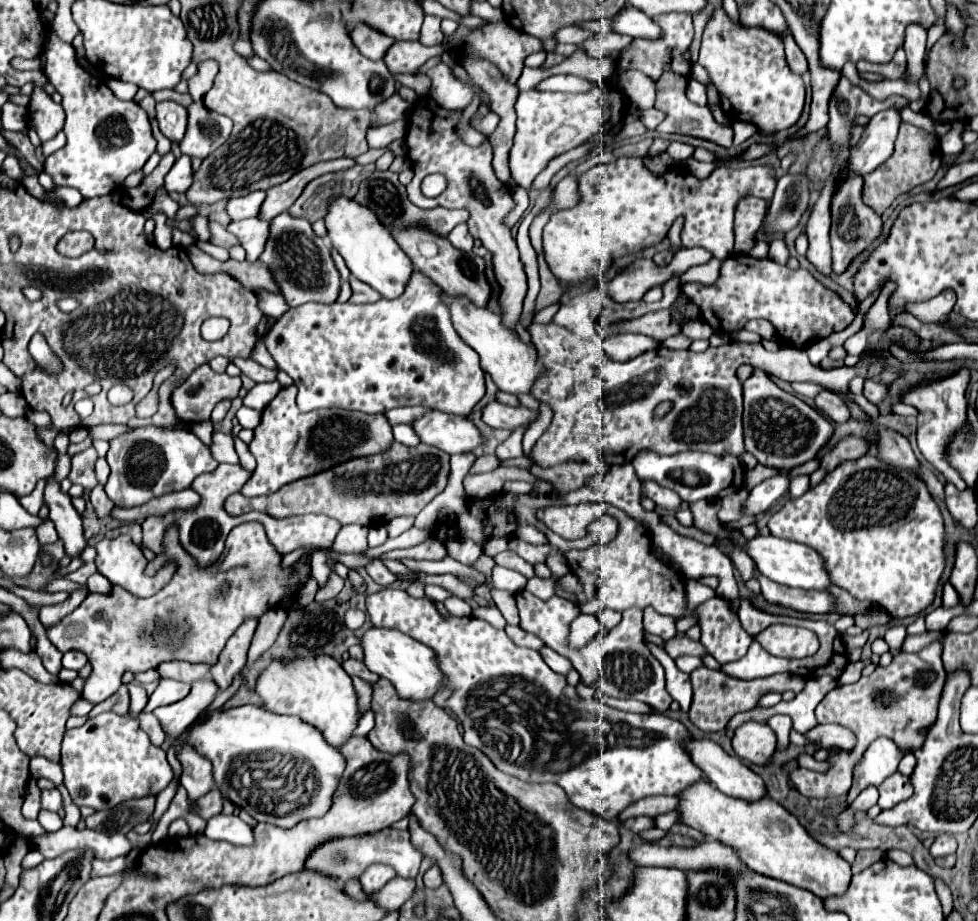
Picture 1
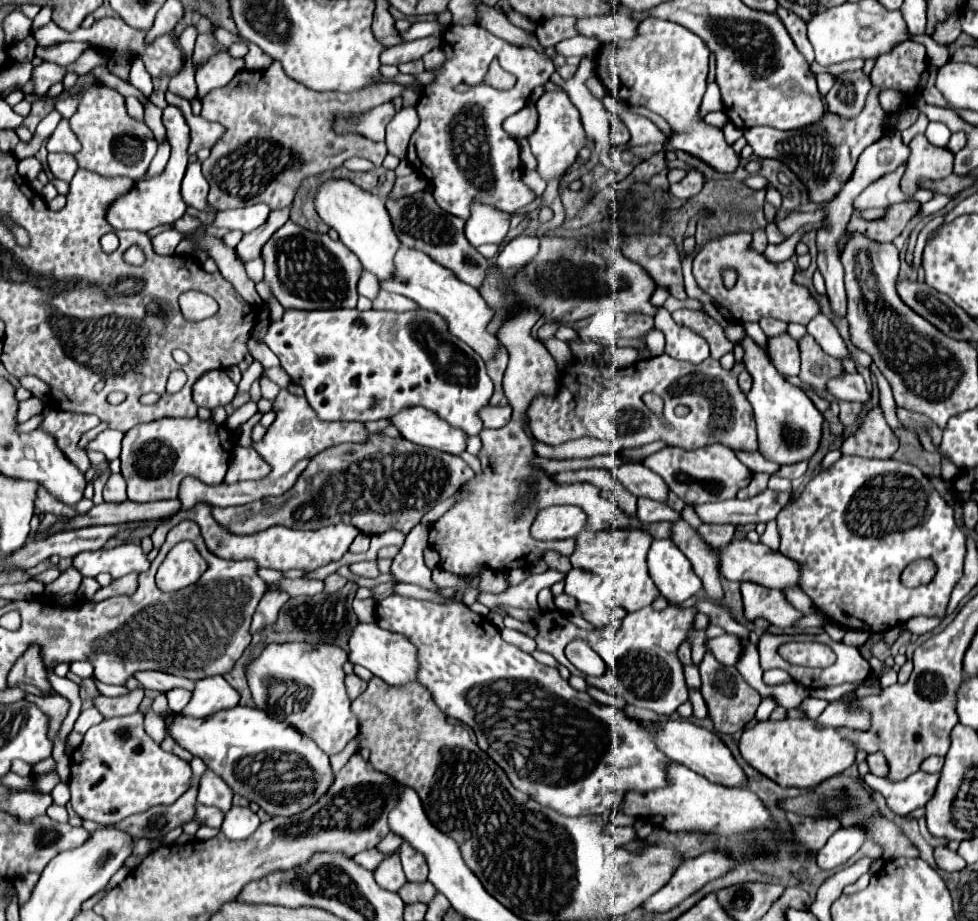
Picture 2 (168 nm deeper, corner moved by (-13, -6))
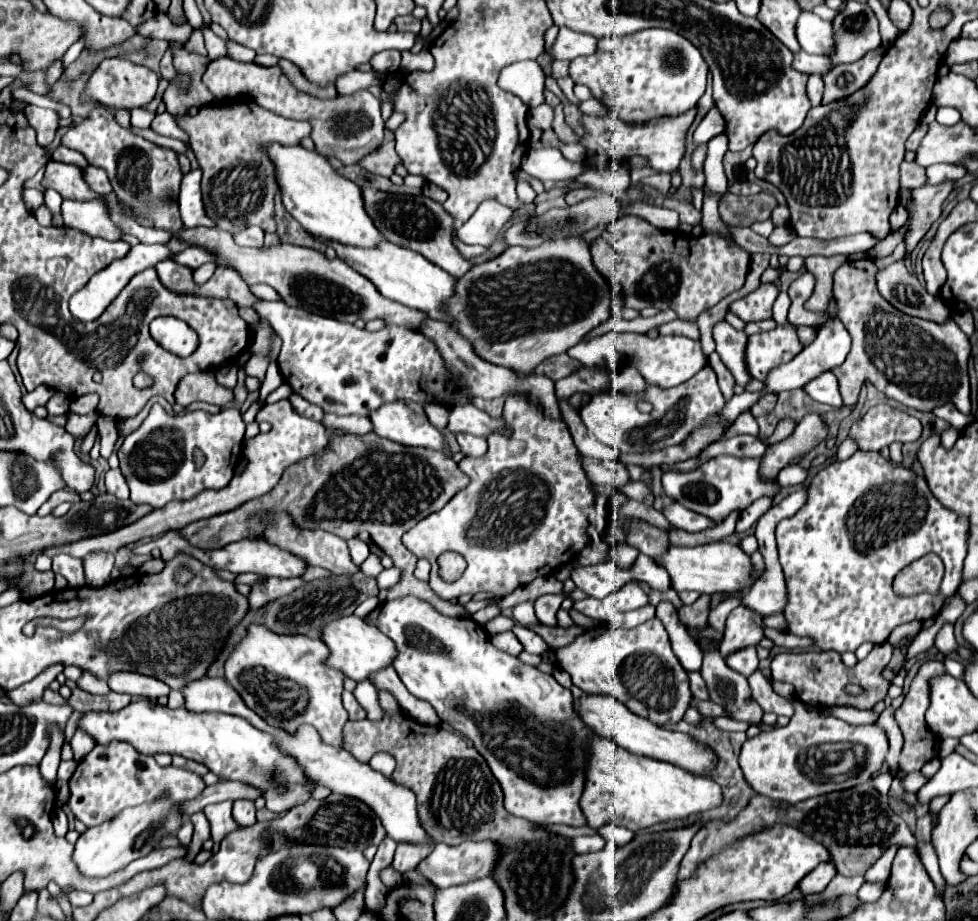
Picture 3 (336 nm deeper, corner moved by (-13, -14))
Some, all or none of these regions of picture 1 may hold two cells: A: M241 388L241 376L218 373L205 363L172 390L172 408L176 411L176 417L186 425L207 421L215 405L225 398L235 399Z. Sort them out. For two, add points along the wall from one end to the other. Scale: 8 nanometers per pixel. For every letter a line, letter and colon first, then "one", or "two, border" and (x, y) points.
A: one

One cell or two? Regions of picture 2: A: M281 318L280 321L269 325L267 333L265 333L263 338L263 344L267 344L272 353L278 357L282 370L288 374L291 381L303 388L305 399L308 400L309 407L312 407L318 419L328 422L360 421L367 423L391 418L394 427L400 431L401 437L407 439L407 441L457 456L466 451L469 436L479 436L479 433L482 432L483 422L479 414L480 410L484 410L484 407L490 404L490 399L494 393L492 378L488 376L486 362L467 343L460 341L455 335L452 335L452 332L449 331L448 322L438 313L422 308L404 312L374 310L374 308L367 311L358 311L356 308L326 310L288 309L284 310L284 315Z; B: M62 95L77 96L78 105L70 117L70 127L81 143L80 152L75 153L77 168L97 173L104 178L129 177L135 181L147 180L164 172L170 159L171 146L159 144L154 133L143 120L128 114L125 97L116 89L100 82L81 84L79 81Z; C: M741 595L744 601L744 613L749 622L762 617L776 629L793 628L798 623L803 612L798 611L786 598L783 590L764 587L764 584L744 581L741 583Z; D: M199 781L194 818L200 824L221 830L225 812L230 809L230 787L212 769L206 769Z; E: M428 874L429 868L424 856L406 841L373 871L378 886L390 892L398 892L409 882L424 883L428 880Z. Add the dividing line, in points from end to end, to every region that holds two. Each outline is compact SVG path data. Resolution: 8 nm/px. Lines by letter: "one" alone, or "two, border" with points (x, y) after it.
A: two, border (390, 417), (403, 409), (420, 405), (435, 412), (452, 426), (463, 429), (469, 435)
B: two, border (159, 144), (150, 161), (142, 178)
C: one
D: two, border (197, 803), (218, 806), (225, 811)
E: two, border (393, 854), (399, 859), (408, 882)

